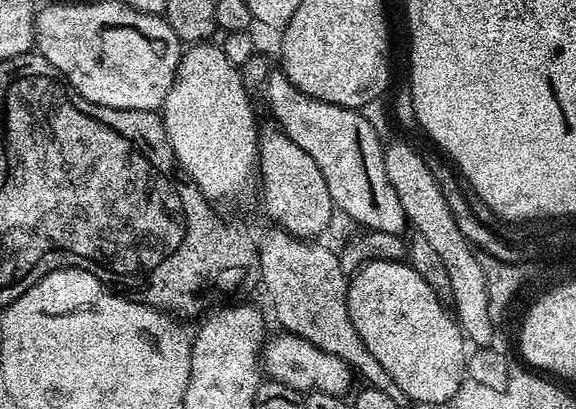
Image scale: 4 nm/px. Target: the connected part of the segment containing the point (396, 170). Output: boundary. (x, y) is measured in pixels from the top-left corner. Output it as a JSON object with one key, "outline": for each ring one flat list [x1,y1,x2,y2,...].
{"outline":[[395,143,384,150,385,173,389,173,389,185,397,189,401,197,401,207,405,209,408,224,429,241,449,273,449,285,452,286,450,302,455,302,453,314,468,340,472,339,475,347,492,346,491,338,495,335,497,323,490,317,489,292,486,289,483,259,475,247,466,239,457,227,453,213,443,196,440,180,436,178,432,164,427,164,407,143]]}

